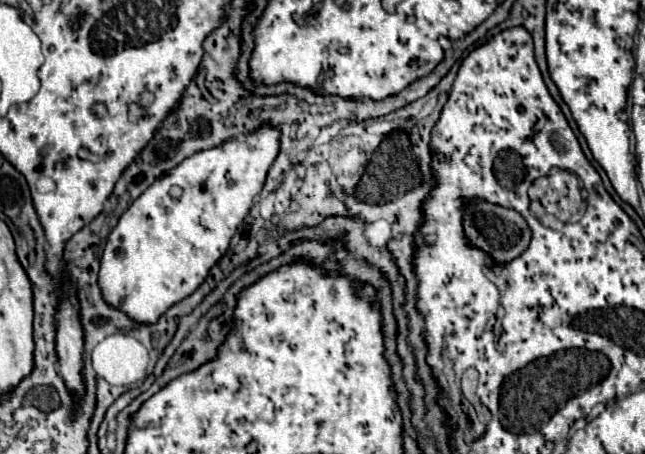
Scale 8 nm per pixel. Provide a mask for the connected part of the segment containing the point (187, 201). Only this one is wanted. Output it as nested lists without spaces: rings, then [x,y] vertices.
[[[259,125],[245,139],[231,139],[215,149],[205,149],[181,161],[171,173],[155,181],[133,205],[123,213],[111,231],[99,271],[99,285],[109,305],[123,309],[139,323],[155,323],[171,305],[191,295],[207,277],[209,269],[227,251],[231,237],[249,213],[253,199],[261,193],[267,173],[279,155],[281,131],[271,125]]]

